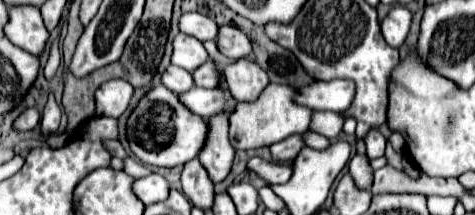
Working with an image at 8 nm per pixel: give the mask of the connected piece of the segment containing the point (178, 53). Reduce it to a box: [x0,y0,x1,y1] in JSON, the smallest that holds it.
[171,34,209,72]

